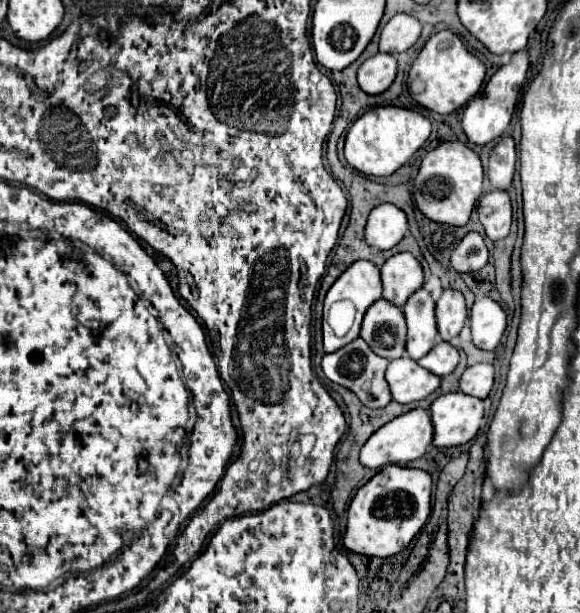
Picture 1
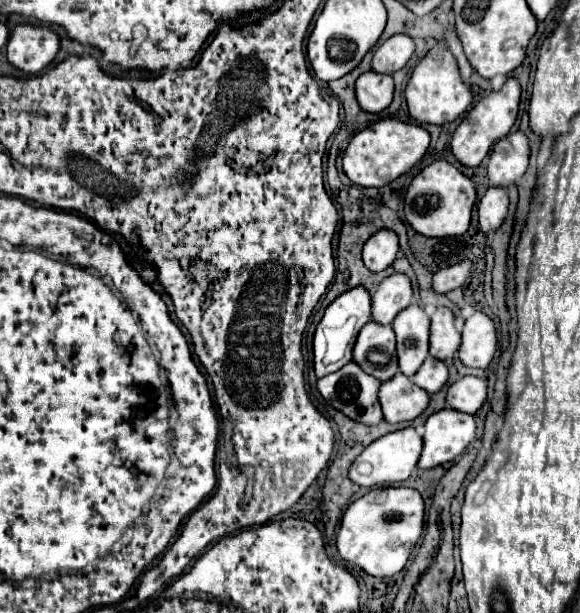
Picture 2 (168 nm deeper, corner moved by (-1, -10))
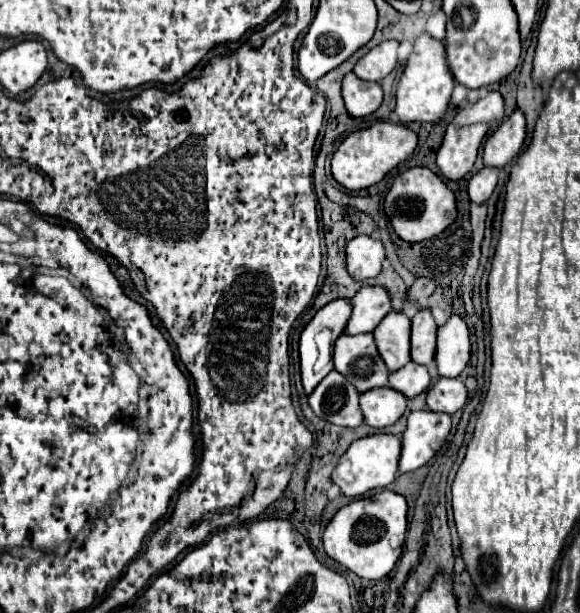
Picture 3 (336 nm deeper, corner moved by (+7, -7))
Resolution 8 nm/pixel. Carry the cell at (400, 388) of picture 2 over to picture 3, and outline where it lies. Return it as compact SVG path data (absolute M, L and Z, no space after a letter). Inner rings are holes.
M383 387L371 393L361 393L359 405L363 413L363 423L375 429L383 429L393 425L405 413L407 399L401 393L395 393L395 389Z

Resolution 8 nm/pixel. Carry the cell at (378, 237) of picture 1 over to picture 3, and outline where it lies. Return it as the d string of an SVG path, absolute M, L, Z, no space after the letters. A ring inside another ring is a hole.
M359 235L347 243L345 255L349 275L355 277L355 281L365 281L379 275L381 263L385 259L385 249L379 239Z

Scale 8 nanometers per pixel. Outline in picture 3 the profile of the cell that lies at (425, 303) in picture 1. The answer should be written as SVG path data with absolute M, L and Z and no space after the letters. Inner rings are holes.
M393 311L373 331L377 351L391 373L411 361L411 357L409 357L411 327L409 325L411 325L411 321L405 313Z

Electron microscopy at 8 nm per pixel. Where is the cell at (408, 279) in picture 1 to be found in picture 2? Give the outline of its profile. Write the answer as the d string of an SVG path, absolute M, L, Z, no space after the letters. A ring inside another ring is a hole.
M391 274L387 276L377 292L371 296L373 306L373 320L379 324L391 324L395 316L407 308L413 300L413 286L409 276L405 274Z

